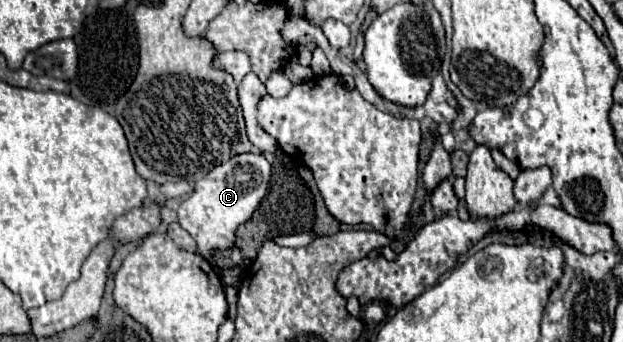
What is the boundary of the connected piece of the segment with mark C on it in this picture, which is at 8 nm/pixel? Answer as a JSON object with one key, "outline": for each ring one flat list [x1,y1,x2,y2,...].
{"outline":[[237,154,221,166,215,166,195,184,189,200,181,202,179,224,197,240,199,254,209,258,209,250,225,250,235,244,235,230,247,222,267,192,271,164,261,154]]}

